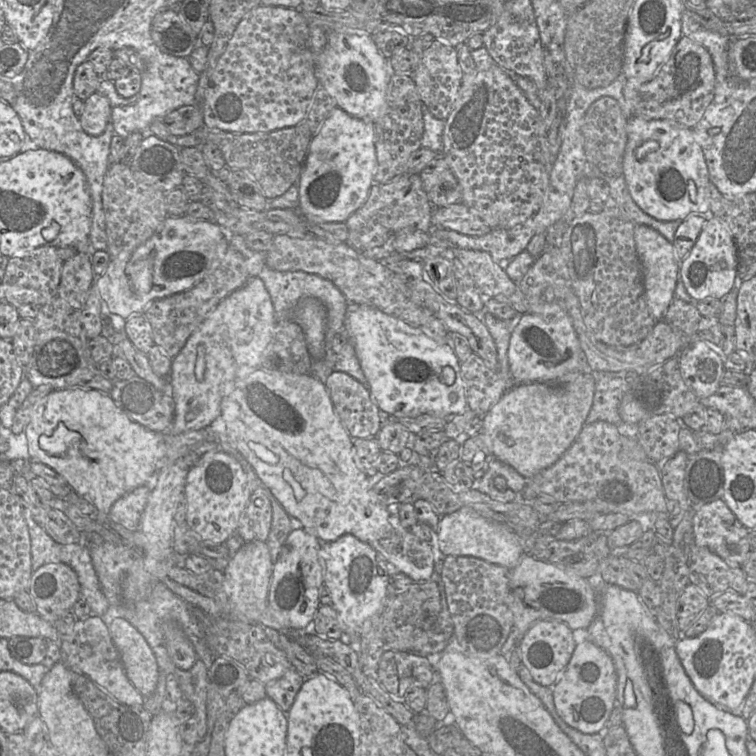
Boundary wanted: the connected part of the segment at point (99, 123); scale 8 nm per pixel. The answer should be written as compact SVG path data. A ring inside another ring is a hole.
M95 92L84 102L84 111L79 117L80 124L87 134L99 136L111 122L110 101L106 96Z

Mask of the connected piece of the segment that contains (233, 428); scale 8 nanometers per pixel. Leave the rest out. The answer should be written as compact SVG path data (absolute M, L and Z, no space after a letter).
M259 368L243 379L238 380L235 389L228 396L223 398L221 403L221 416L225 421L227 434L232 445L251 465L257 476L270 489L287 514L291 518L298 519L302 523L303 529L309 534L314 535L321 542L333 542L344 534L352 534L360 541L369 544L392 564L396 571L404 573L414 582L425 582L431 579L434 566L434 554L431 544L418 539L409 529L402 526L399 516L390 514L387 510L387 506L381 504L374 492L374 485L382 476L377 475L376 478L367 476L361 466L355 446L352 442L352 437L347 433L334 410L327 388L316 377L311 374L298 375Z

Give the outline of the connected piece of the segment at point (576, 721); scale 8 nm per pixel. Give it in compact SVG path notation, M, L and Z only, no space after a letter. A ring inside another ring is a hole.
M591 640L577 643L572 656L552 687L556 712L570 727L584 733L602 733L616 706L617 674L611 656Z

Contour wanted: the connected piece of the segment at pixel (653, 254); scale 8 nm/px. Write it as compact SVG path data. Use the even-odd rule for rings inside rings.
M636 224L635 244L640 260L646 302L654 319L659 321L664 319L666 311L675 297L681 260L675 253L673 243L669 242L662 234L650 226Z

